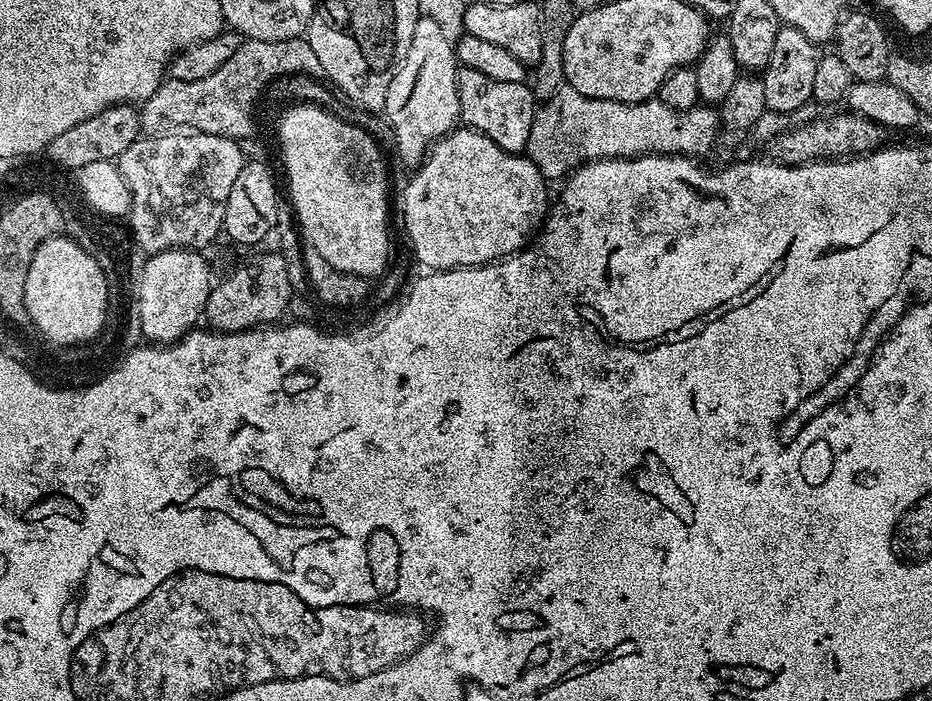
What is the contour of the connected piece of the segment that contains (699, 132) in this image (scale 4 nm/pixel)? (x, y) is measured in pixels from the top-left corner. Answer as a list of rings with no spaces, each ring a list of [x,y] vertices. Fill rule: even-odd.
[[[567,86],[536,109],[526,149],[528,159],[538,166],[545,180],[563,181],[570,170],[593,160],[619,160],[633,156],[704,156],[722,136],[719,111],[697,106],[689,112],[670,110],[658,98],[640,104],[586,98]]]

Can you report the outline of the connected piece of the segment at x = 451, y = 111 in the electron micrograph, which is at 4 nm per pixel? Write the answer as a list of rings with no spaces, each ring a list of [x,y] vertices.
[[[421,15],[414,26],[414,38],[410,38],[410,50],[406,50],[406,58],[397,68],[390,90],[386,90],[386,106],[382,113],[392,127],[396,152],[408,170],[419,168],[432,145],[457,127],[460,115],[457,71],[453,41],[448,40],[433,18]]]

